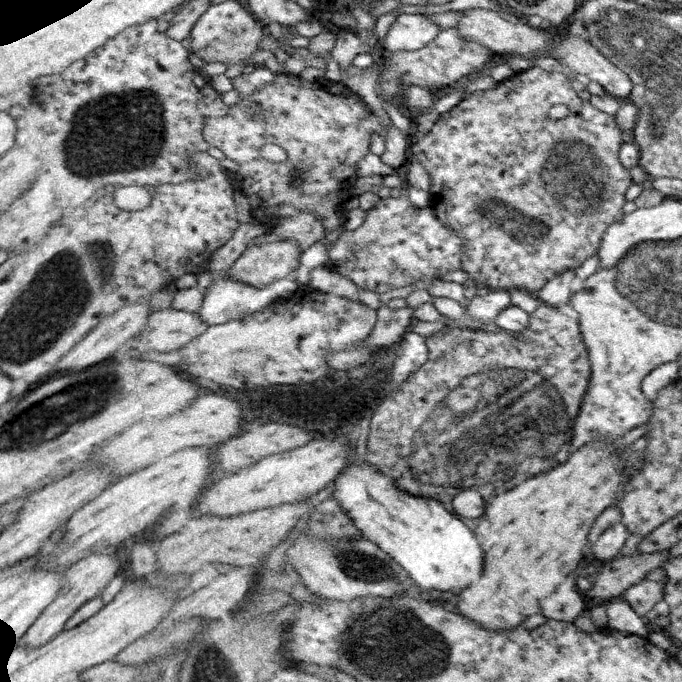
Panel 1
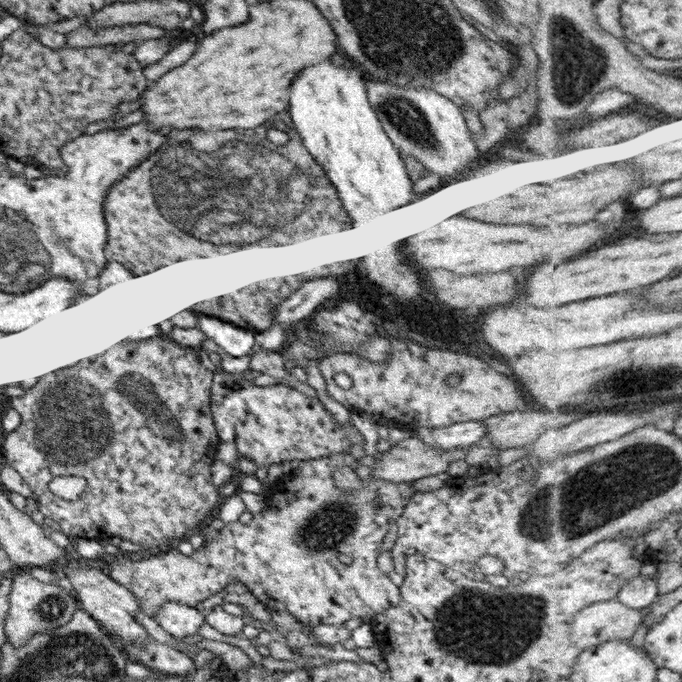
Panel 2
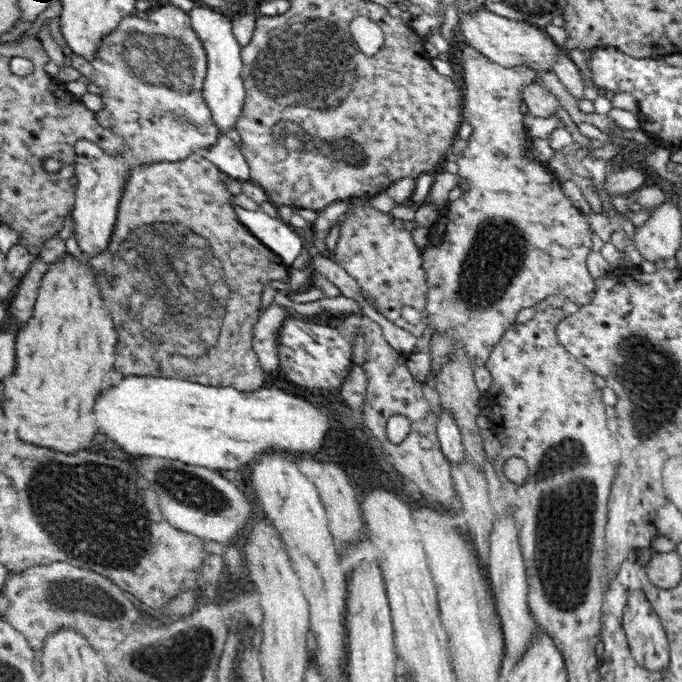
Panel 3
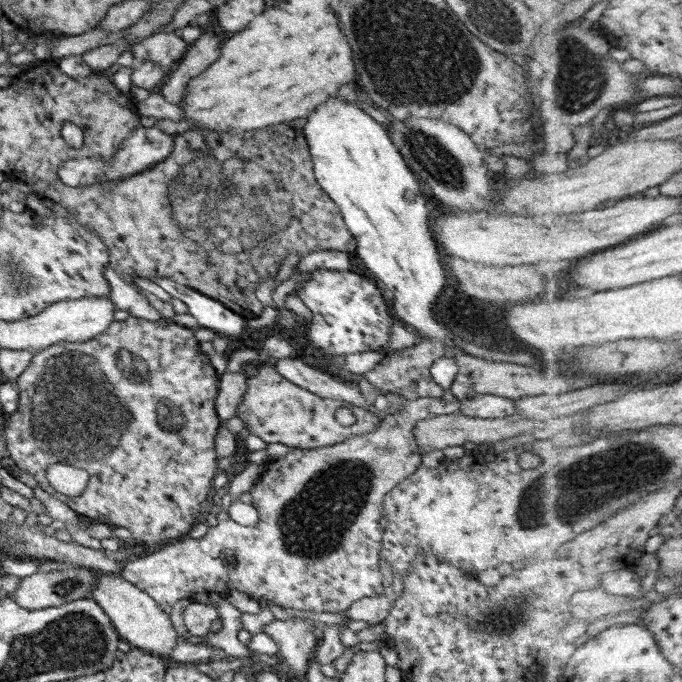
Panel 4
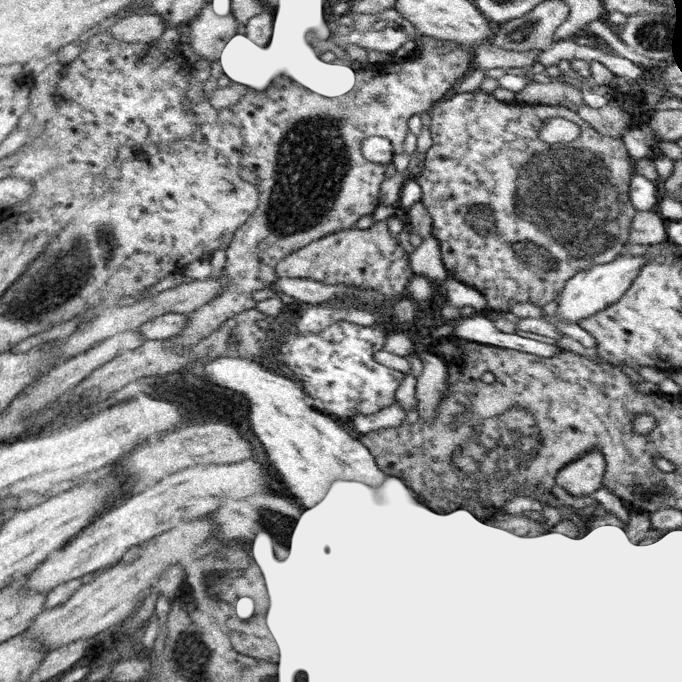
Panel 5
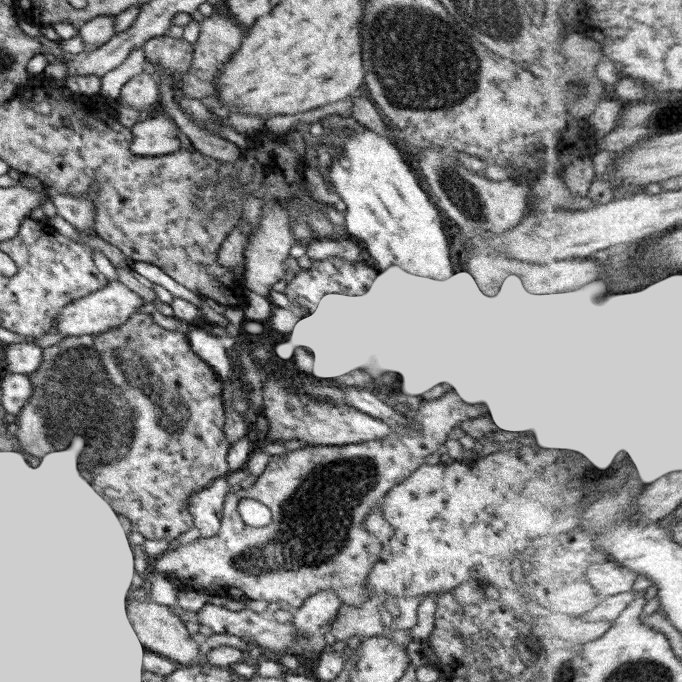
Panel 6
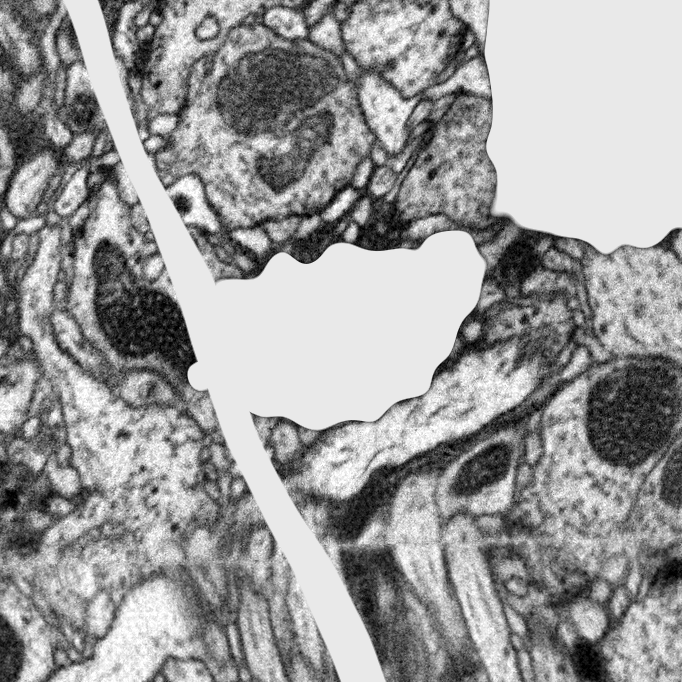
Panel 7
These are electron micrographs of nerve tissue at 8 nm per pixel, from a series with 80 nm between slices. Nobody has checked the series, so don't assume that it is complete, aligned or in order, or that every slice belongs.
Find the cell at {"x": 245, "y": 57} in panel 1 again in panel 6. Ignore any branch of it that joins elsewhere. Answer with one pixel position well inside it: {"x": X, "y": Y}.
{"x": 381, "y": 664}

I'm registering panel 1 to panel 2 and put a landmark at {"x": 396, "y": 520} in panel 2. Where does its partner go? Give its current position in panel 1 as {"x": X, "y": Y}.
{"x": 239, "y": 209}

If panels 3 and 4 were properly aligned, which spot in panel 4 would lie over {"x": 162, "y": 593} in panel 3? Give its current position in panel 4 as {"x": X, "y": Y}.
{"x": 511, "y": 84}

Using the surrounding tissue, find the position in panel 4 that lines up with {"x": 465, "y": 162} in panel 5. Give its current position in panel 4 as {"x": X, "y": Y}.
{"x": 170, "y": 476}

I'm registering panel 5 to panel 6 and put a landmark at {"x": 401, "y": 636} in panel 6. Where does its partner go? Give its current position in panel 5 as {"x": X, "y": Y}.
{"x": 197, "y": 77}

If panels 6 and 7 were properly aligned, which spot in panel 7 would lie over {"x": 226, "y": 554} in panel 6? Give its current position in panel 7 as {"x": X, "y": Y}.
{"x": 115, "y": 236}

